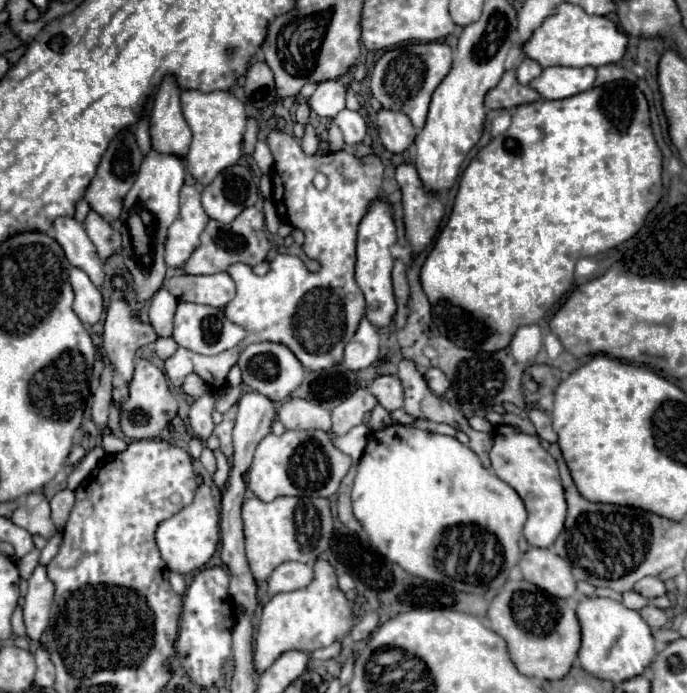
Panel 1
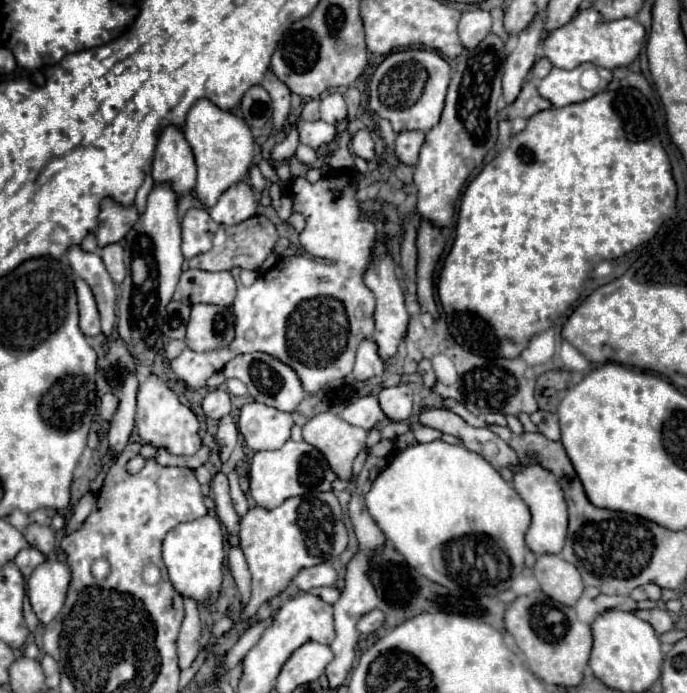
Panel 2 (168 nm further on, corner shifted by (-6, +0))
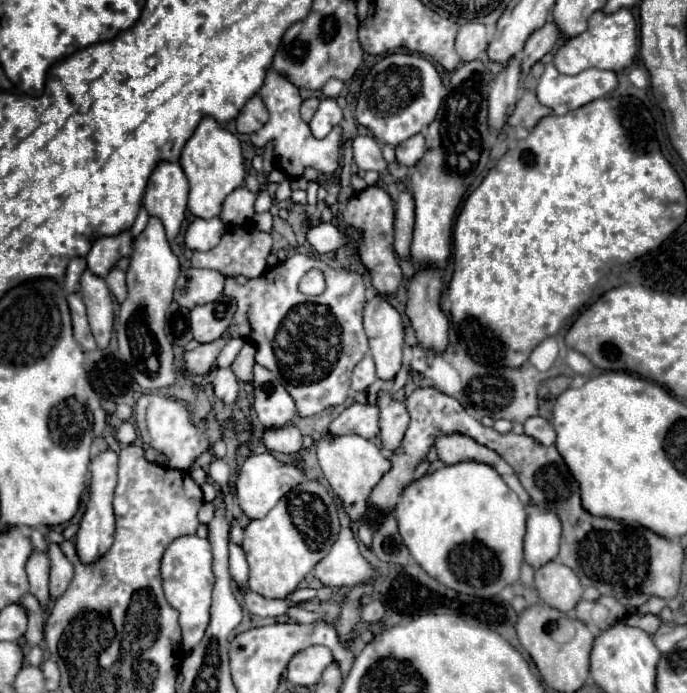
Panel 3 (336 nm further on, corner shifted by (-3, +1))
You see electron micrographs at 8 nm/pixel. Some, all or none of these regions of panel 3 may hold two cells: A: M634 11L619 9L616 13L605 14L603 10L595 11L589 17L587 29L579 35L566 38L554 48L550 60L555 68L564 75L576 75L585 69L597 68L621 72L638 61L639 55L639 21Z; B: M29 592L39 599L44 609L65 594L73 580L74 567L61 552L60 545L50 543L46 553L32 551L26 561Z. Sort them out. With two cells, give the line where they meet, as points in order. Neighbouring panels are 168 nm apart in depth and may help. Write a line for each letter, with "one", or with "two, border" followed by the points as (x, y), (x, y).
A: one
B: two, border (47, 552), (50, 561), (47, 587), (51, 602)

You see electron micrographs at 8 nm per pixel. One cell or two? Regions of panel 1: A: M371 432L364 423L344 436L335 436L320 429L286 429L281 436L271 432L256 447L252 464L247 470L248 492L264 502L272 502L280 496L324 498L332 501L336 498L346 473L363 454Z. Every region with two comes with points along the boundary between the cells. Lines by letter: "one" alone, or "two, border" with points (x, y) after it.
A: two, border (331, 433), (333, 443), (343, 453), (346, 453), (355, 460)

